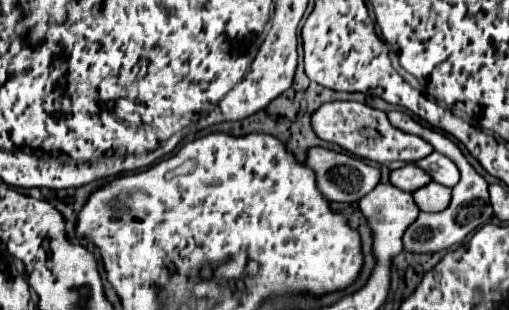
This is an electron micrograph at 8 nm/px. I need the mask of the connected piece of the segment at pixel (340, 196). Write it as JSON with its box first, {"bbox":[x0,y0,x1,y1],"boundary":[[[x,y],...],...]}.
{"bbox":[305,147,381,203],"boundary":[[[323,147],[309,149],[305,163],[315,171],[319,191],[329,201],[337,201],[337,203],[357,203],[369,191],[373,191],[373,187],[377,187],[377,183],[381,181],[381,171],[377,167],[369,165],[367,161],[351,157],[347,153],[337,153],[337,151],[331,151],[331,149],[323,149]]]}

